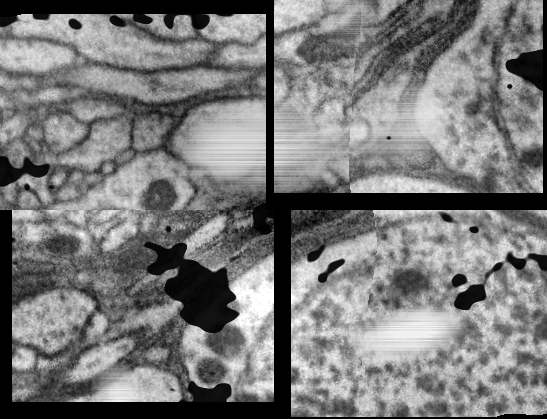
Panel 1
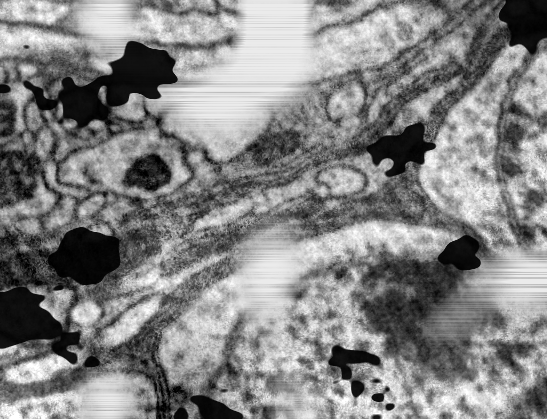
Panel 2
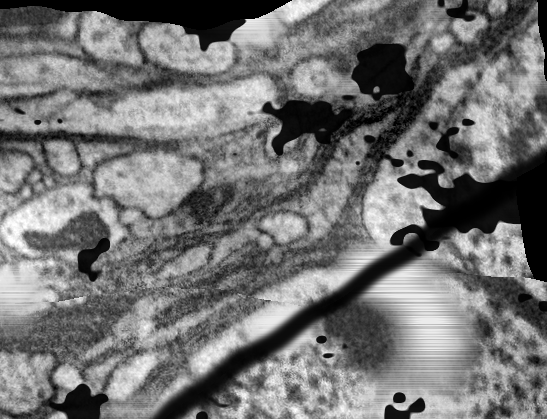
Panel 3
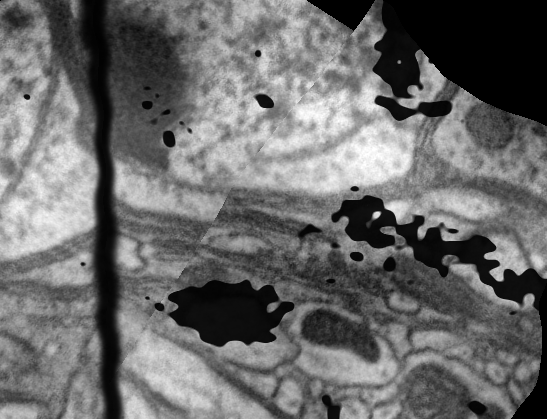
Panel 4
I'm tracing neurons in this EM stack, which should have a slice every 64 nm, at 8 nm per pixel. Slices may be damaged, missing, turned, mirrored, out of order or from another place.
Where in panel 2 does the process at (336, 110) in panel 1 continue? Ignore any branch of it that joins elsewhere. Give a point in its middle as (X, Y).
(345, 100)

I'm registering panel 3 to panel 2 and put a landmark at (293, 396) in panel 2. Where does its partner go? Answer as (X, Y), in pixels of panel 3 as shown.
(254, 409)

